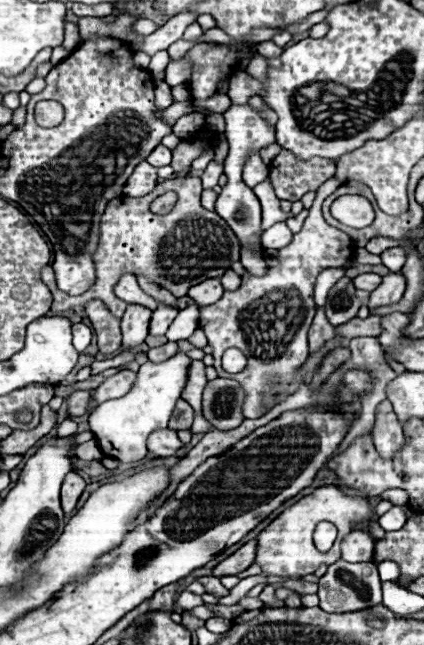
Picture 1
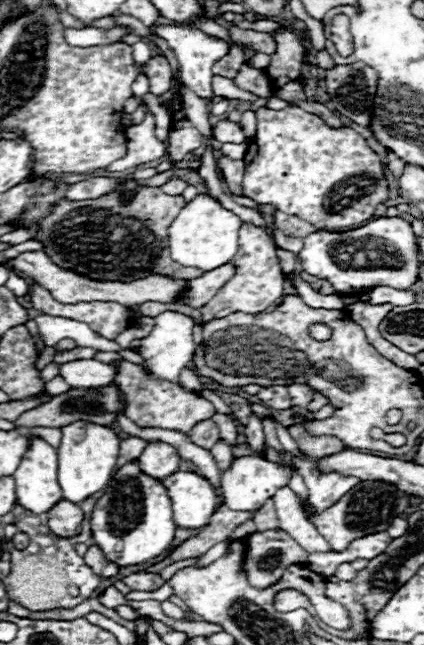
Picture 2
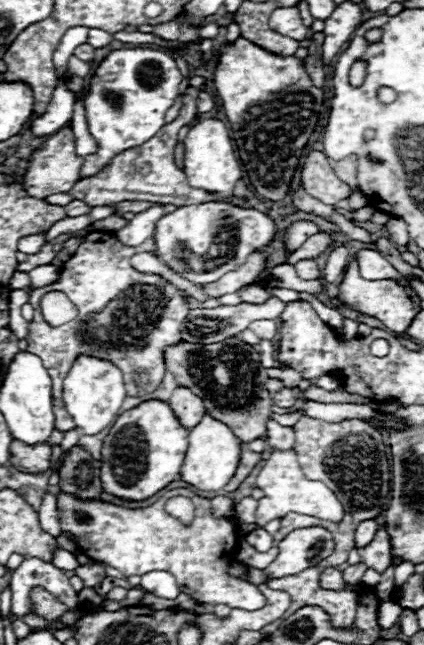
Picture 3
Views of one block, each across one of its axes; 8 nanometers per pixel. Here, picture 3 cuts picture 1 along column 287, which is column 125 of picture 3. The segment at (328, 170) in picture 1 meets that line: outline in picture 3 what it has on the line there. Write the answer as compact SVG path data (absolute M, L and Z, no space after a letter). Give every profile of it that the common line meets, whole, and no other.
M189 86L183 96L180 116L174 122L162 126L162 130L158 130L158 134L152 136L152 140L132 150L124 150L116 154L116 158L112 158L112 162L100 174L94 174L92 178L80 178L78 182L74 182L70 194L76 200L84 200L88 206L104 206L104 204L114 204L122 200L146 200L146 202L176 204L176 206L200 204L208 200L224 200L204 190L190 188L186 182L186 174L174 164L174 148L178 144L178 130L196 118L198 114L196 100L199 92L200 89Z

